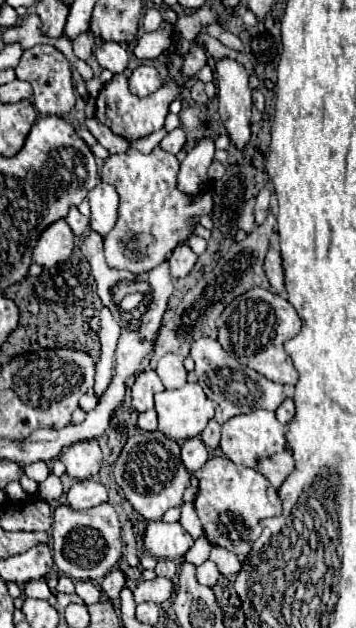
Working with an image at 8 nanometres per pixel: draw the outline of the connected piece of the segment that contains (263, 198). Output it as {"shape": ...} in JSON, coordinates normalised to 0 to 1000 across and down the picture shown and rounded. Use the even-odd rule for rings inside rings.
{"shape":[[[753,299],[730,303],[730,309],[719,312],[719,357],[736,357],[747,350],[758,334],[758,315],[764,315],[764,306]]]}

